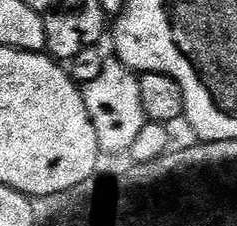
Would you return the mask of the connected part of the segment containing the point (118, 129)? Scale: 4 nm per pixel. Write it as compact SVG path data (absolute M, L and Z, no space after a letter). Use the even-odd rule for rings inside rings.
M118 62L104 63L101 74L82 85L83 101L97 130L100 153L130 153L142 128L149 122L141 106L139 76Z

